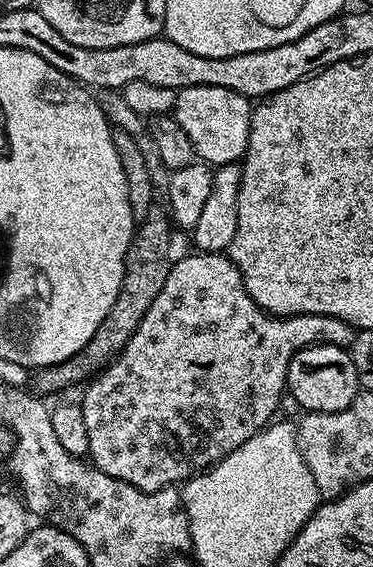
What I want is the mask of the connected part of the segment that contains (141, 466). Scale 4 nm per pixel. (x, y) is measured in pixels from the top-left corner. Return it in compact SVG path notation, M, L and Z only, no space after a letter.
M190 252L183 259L172 261L171 271L161 287L161 292L145 312L144 319L133 336L114 359L98 376L92 377L86 383L87 391L83 394L81 409L85 420L85 432L89 436L89 448L87 454L90 461L105 476L113 476L113 480L123 480L125 484L131 484L133 488L141 488L141 492L157 492L166 486L182 484L196 474L206 471L208 468L220 462L229 452L241 448L245 440L249 440L258 430L264 430L276 417L275 409L279 406L287 384L287 369L289 360L299 350L307 346L342 346L349 348L353 344L357 333L354 326L337 316L325 316L324 314L296 314L294 316L276 316L264 312L249 296L249 292L243 283L243 277L239 270L231 263L226 253L209 254L206 252Z

